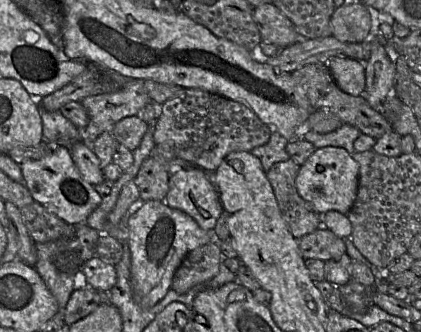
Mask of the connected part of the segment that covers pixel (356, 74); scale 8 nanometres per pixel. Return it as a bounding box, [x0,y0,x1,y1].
[327,56,365,96]

